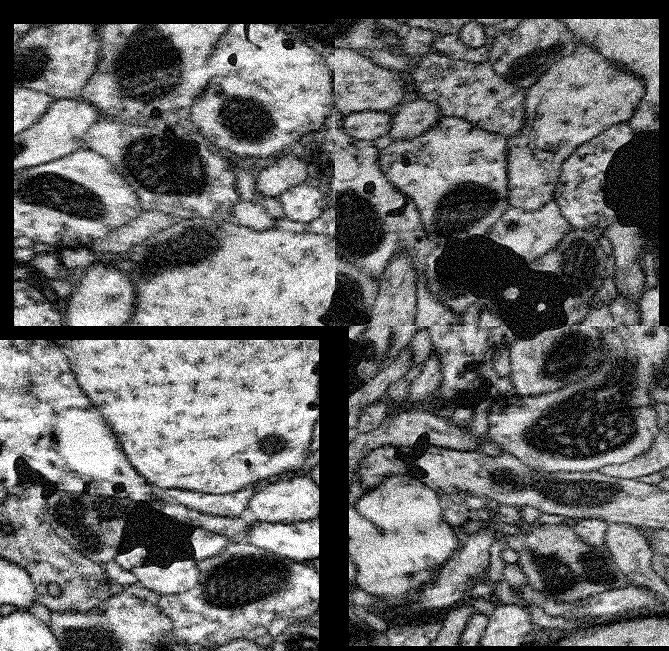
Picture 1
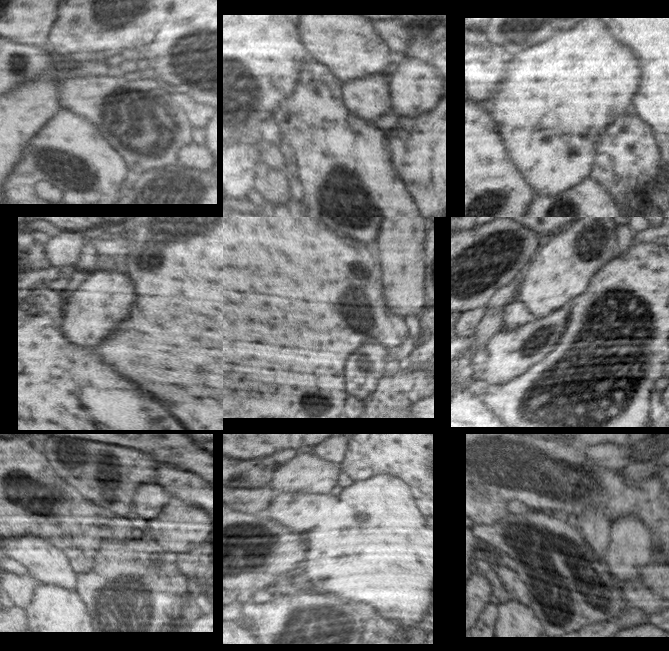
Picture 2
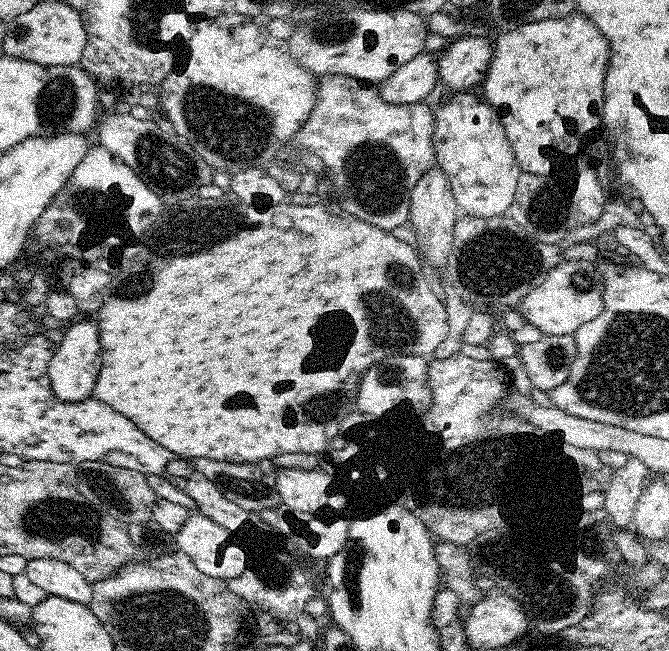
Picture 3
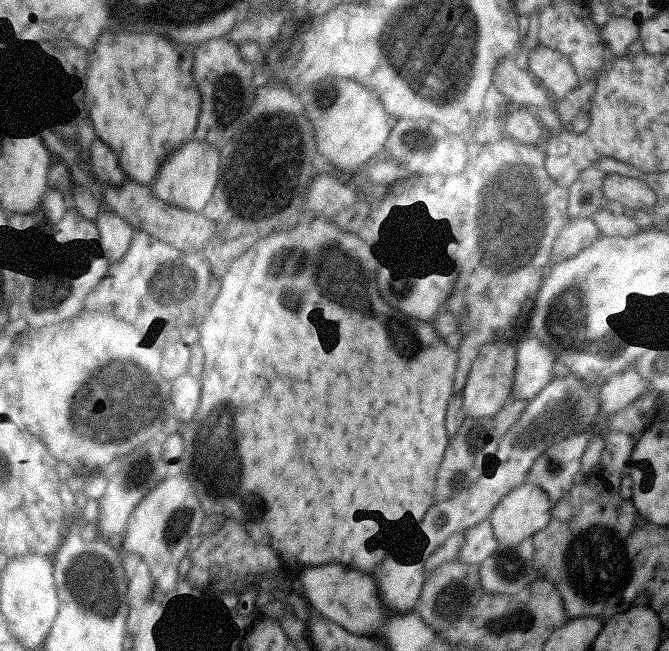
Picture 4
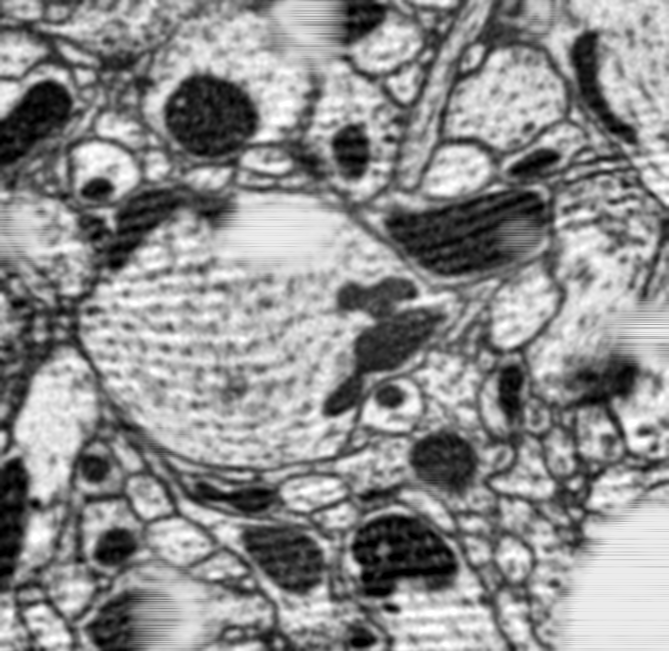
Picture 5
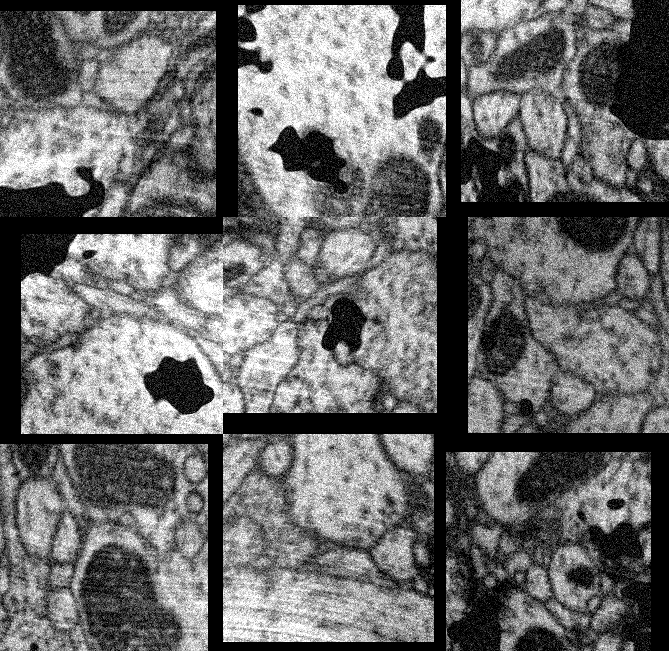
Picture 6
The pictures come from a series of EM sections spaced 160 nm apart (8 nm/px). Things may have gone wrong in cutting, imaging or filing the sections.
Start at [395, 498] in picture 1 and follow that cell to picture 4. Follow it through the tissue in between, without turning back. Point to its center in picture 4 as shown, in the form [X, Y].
[619, 298]

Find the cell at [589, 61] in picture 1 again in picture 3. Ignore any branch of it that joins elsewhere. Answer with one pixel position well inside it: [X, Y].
[549, 88]

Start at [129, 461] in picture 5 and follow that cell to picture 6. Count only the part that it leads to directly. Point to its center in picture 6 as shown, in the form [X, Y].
[221, 330]

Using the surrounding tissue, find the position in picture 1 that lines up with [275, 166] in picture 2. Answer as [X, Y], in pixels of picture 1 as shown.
[305, 186]

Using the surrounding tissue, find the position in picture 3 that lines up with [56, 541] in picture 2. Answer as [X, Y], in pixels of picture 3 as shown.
[67, 551]

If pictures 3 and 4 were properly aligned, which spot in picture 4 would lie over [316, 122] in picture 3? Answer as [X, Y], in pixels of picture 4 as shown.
[128, 318]

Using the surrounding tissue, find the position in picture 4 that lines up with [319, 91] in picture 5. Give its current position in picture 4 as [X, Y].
[112, 310]

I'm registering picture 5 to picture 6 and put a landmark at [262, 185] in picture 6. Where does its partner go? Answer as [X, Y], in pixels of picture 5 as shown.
[382, 239]

